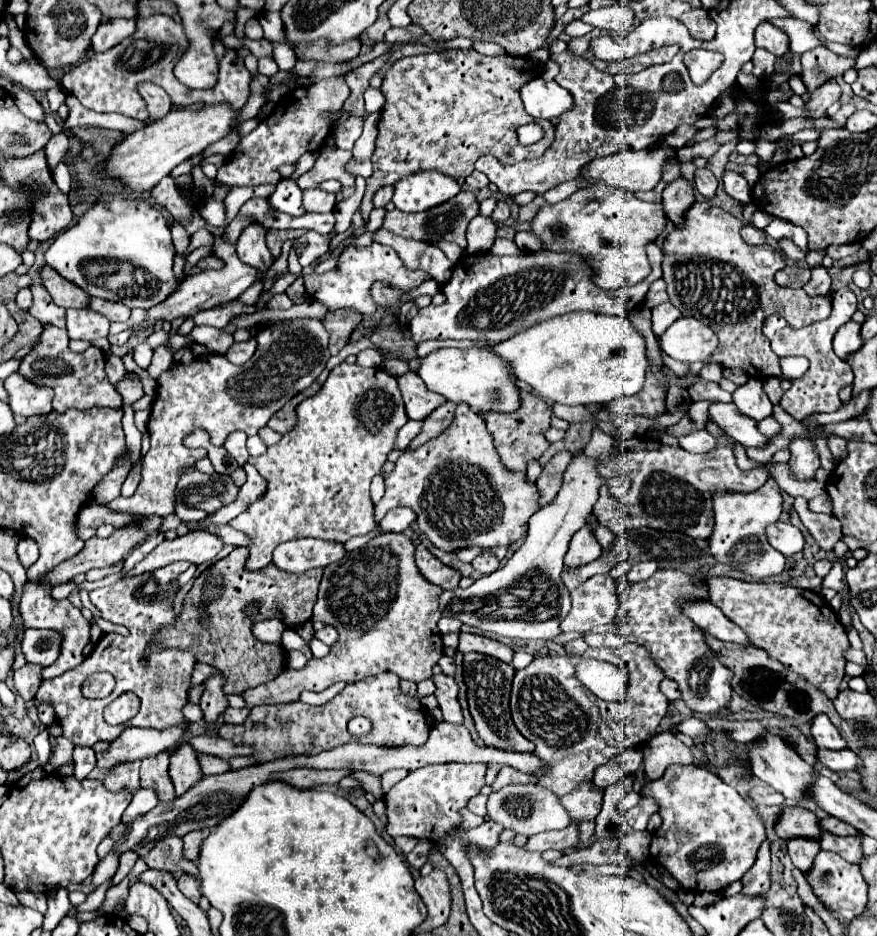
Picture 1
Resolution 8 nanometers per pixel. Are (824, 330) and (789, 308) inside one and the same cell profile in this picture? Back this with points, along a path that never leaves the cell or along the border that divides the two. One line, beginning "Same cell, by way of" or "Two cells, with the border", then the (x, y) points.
Two cells, with the border (765, 322), (771, 315), (778, 315), (784, 317), (792, 329), (803, 329), (803, 327), (809, 327), (813, 323), (827, 319), (832, 311), (832, 303)

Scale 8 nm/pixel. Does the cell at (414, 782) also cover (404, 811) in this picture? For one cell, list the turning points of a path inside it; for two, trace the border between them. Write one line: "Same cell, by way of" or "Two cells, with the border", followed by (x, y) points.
Same cell, by way of (399, 793)

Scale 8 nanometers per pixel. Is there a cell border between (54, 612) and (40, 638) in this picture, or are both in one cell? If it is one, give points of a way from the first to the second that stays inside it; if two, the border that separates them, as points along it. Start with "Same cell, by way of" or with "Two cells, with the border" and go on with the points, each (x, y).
Two cells, with the border (26, 628), (59, 630), (60, 634), (63, 634), (63, 642), (60, 646), (59, 658), (52, 665), (49, 665), (48, 667), (44, 668)

